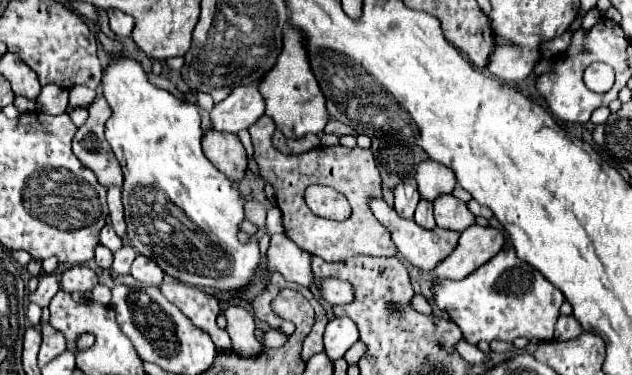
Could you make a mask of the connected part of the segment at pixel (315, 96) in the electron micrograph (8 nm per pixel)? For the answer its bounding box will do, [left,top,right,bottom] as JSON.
[260,27,330,139]

